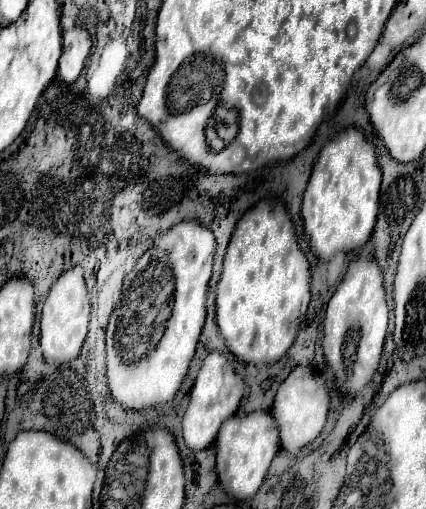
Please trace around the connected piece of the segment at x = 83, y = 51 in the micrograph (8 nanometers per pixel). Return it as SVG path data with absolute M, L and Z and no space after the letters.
M74 26L64 32L64 48L62 48L60 66L58 66L58 76L62 84L72 84L80 76L84 68L84 60L90 52L90 46L92 46L92 40L86 28Z

